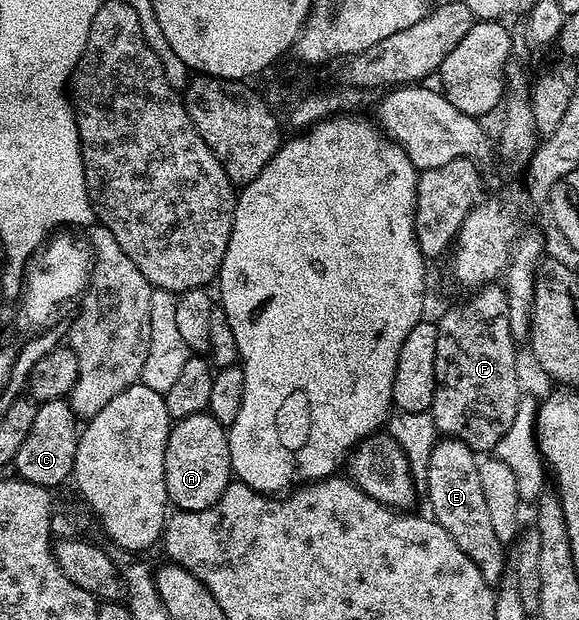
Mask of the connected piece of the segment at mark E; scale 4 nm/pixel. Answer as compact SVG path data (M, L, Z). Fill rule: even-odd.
M441 437L430 453L428 473L428 502L432 505L431 517L450 532L454 544L474 560L478 572L487 582L499 583L505 577L504 550L505 543L494 536L494 527L490 521L490 511L482 497L482 484L478 480L478 468L481 459L477 451L470 449L456 438Z

